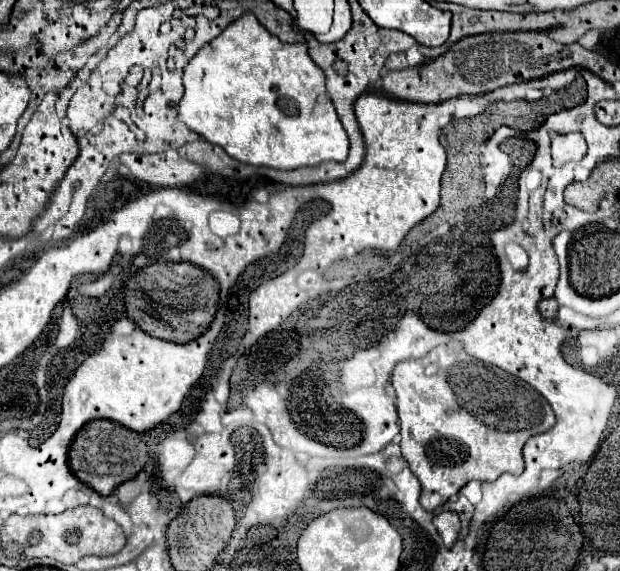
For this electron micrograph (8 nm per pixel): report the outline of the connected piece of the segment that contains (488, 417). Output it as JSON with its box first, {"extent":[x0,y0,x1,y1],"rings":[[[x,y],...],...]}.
{"extent":[392,344,556,512],"rings":[[[460,344],[438,346],[434,354],[426,354],[418,360],[406,360],[396,364],[392,374],[392,386],[396,390],[396,406],[402,422],[402,456],[408,460],[410,470],[420,480],[420,504],[424,510],[434,512],[470,480],[494,482],[502,474],[522,474],[522,446],[538,432],[546,432],[556,424],[550,404],[532,386],[520,378],[496,368],[486,366],[480,360],[470,358]]]}

